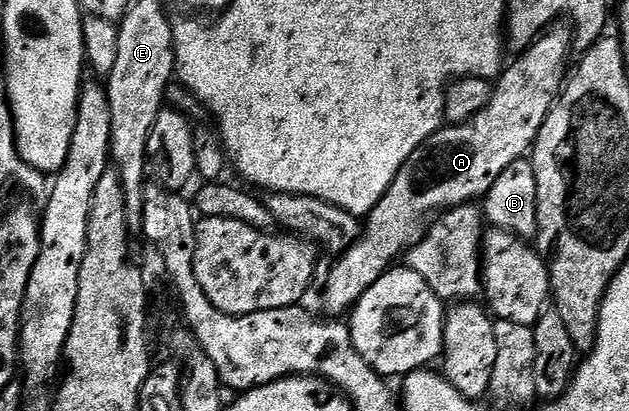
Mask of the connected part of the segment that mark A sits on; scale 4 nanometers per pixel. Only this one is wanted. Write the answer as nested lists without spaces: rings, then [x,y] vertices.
[[[555,24],[544,30],[516,57],[519,59],[512,66],[510,63],[500,73],[491,91],[489,104],[485,104],[485,108],[481,108],[477,116],[473,116],[468,122],[440,126],[437,133],[429,136],[429,140],[425,140],[425,144],[421,144],[421,148],[417,148],[417,152],[409,156],[401,172],[397,172],[393,184],[389,184],[389,192],[385,192],[385,196],[381,196],[378,204],[366,215],[359,239],[347,249],[346,254],[340,254],[334,259],[335,267],[328,272],[327,283],[323,286],[323,306],[328,310],[328,315],[343,316],[354,308],[365,291],[377,284],[380,276],[392,269],[427,233],[428,219],[444,210],[452,210],[455,206],[466,206],[482,200],[489,188],[493,188],[497,176],[501,176],[501,172],[505,172],[509,164],[530,155],[541,132],[541,124],[545,124],[565,85],[569,74],[567,57],[570,54],[573,54],[573,30],[570,25]]]

